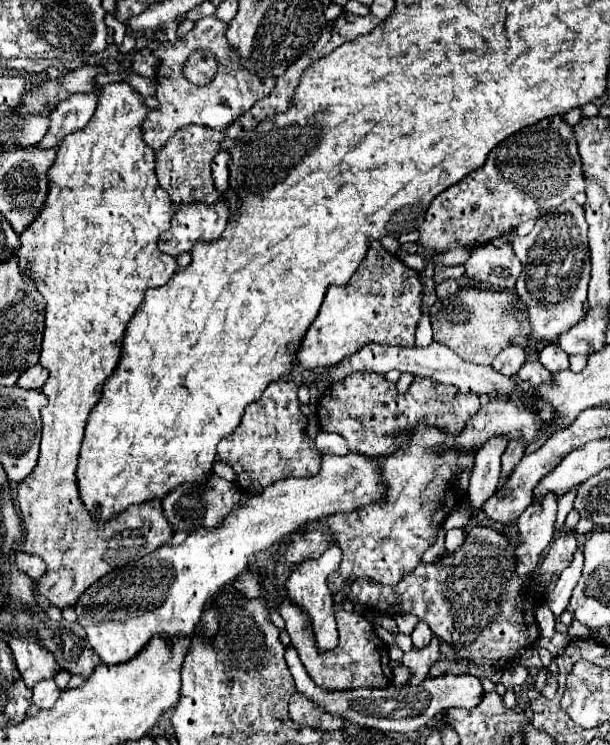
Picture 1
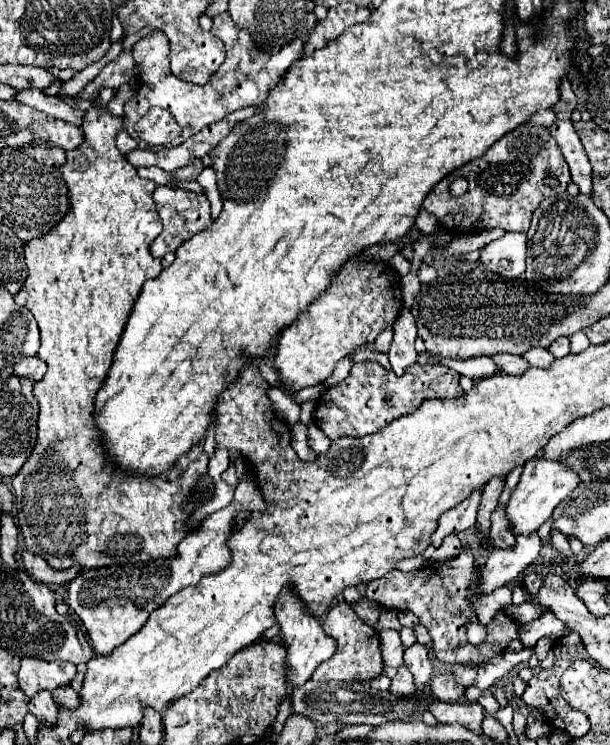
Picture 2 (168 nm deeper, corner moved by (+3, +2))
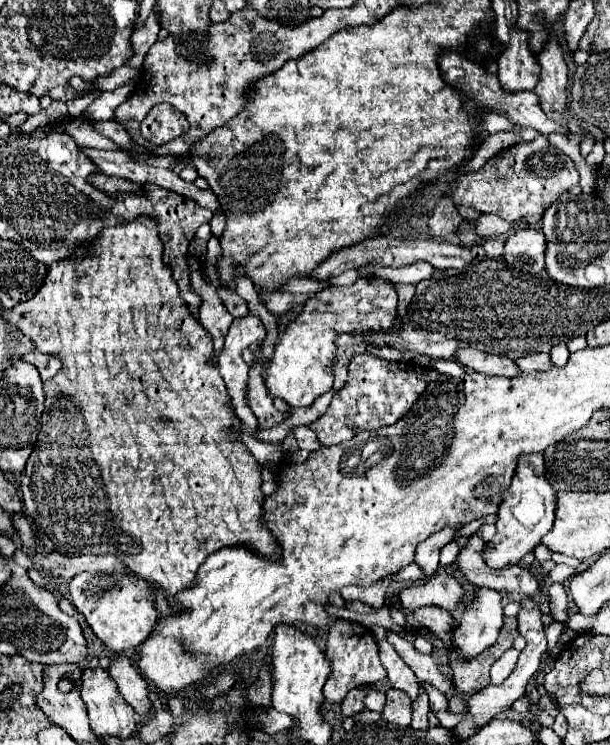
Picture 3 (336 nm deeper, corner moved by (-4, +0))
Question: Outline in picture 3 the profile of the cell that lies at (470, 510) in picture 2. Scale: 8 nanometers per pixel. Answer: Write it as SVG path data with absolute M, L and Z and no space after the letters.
M443 529L431 535L429 539L425 539L425 543L417 547L415 563L421 567L425 579L431 577L439 569L439 551L443 545L447 545L453 539L453 535L455 535L455 529Z

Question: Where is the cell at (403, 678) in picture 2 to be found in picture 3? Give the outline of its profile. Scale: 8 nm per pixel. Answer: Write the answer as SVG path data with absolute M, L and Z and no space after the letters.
M389 689L387 703L383 709L383 719L387 723L409 727L409 723L411 723L411 699L409 699L409 695L399 691L399 689Z

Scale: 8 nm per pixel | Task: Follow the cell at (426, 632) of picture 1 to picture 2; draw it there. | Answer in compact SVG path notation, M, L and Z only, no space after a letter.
M414 643L404 651L404 663L410 667L416 689L422 689L432 677L432 663L428 659L428 647L422 643Z

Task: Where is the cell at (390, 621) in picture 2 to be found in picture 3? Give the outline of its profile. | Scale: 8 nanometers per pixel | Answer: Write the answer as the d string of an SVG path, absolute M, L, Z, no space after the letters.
M387 631L387 641L395 647L397 655L401 655L401 659L411 667L411 671L415 673L415 677L417 677L419 681L429 681L429 683L433 683L437 689L441 689L443 693L449 693L449 691L453 689L453 683L437 671L437 665L435 665L435 661L431 659L431 655L419 653L419 651L411 645L411 641L403 639L403 637L401 637L399 633L395 633L395 631Z

